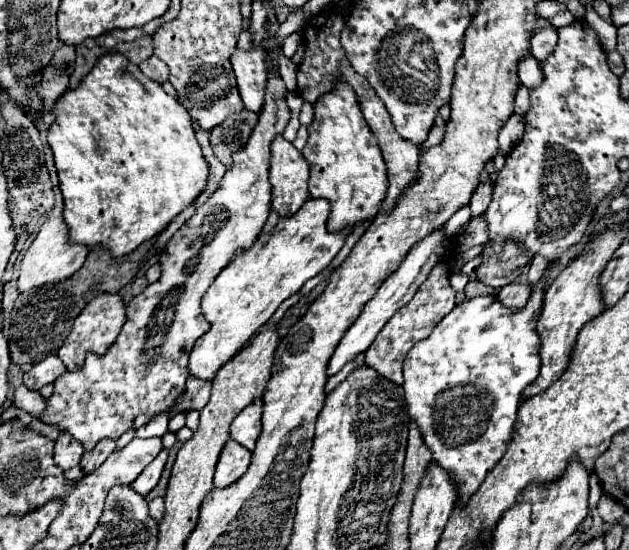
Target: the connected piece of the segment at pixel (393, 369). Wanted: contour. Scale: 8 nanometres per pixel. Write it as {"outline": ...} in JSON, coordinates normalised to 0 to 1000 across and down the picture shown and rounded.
{"outline":[[[709,471],[703,478],[696,478],[687,496],[680,500],[680,507],[668,518],[668,525],[661,529],[661,536],[633,565],[623,573],[623,580],[610,591],[610,598],[601,605],[601,613],[595,616],[595,624],[585,631],[582,638],[582,653],[579,660],[585,667],[591,667],[595,675],[601,675],[607,685],[620,689],[630,700],[639,700],[639,656],[645,649],[645,642],[655,635],[658,624],[677,616],[677,609],[684,609],[687,595],[709,576],[719,562],[722,562],[722,525],[712,515],[712,485],[709,485]]]}

